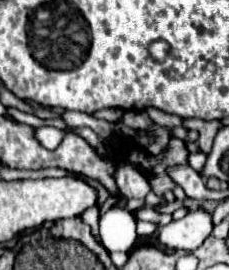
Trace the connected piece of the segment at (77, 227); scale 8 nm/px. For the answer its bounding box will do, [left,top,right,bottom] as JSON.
[49,216,96,254]

